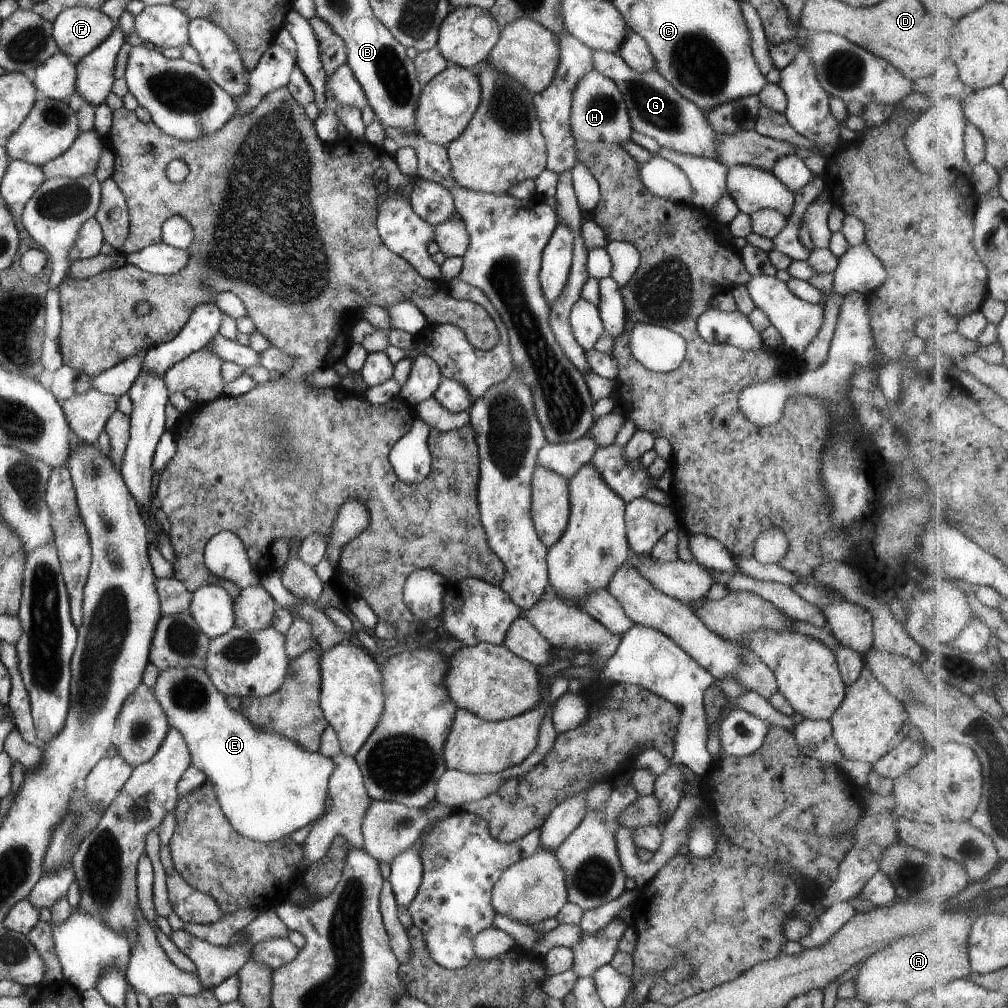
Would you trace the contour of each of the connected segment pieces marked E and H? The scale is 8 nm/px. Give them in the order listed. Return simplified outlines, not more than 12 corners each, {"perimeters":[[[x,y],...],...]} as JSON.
{"perimeters":[[[203,669],[152,691],[223,816],[267,844],[323,814],[335,768],[255,728]],[[593,69],[573,88],[574,143],[621,145],[632,132],[615,82]]]}

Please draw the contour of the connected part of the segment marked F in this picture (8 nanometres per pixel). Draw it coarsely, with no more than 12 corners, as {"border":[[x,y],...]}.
{"border":[[64,8],[52,22],[59,51],[78,61],[116,24],[99,9]]}

